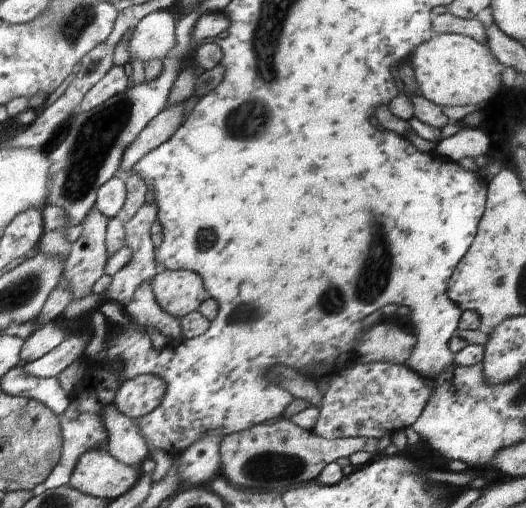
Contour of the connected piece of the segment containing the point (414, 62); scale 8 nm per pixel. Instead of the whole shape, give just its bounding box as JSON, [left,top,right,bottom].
[409,33,506,107]

